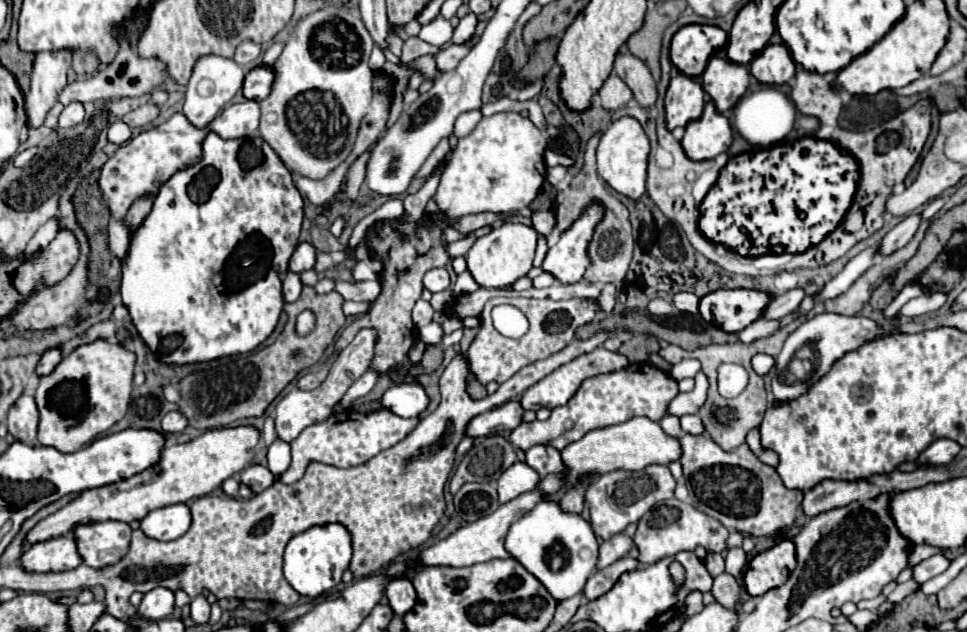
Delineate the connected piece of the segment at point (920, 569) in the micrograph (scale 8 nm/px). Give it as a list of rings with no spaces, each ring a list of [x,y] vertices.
[[[936,553],[936,555],[924,559],[922,563],[914,565],[912,577],[914,577],[914,581],[916,581],[918,585],[922,585],[922,583],[926,583],[928,579],[932,579],[932,577],[944,573],[944,571],[948,569],[948,565],[950,565],[950,561],[948,561],[942,553]]]

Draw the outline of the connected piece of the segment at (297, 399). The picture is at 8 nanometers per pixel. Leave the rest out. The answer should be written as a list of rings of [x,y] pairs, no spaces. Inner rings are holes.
[[[362,329],[354,341],[344,349],[340,351],[338,359],[334,361],[334,365],[330,367],[330,373],[326,377],[326,381],[314,389],[314,391],[302,391],[302,389],[294,389],[290,391],[278,405],[276,405],[276,433],[278,433],[278,439],[286,441],[286,443],[292,443],[306,427],[314,425],[314,423],[322,423],[326,421],[332,413],[334,413],[334,407],[340,403],[342,395],[346,393],[346,389],[358,379],[362,377],[362,373],[368,371],[368,365],[370,365],[370,359],[372,359],[372,353],[374,353],[374,341],[376,341],[376,331],[374,329]]]

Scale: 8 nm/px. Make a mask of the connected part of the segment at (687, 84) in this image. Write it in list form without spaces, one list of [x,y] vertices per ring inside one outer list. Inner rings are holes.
[[[676,75],[670,81],[670,87],[664,97],[666,109],[666,129],[686,127],[690,121],[696,121],[702,115],[704,91],[696,79],[686,75]]]

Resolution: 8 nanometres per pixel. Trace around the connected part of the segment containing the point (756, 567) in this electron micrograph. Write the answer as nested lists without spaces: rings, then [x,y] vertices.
[[[782,541],[774,545],[768,551],[758,553],[746,573],[744,573],[744,585],[746,591],[752,597],[760,597],[766,591],[780,587],[792,569],[796,567],[796,555],[794,555],[794,543],[792,541]]]

